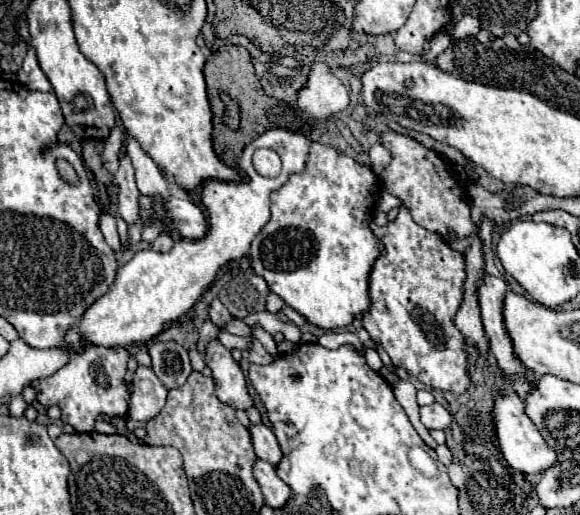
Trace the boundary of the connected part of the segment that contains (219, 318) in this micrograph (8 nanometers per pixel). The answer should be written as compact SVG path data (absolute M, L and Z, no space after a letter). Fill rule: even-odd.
M215 299L213 303L211 303L211 309L209 309L209 317L211 317L211 321L213 323L217 323L217 325L225 325L225 319L227 319L227 309L221 305L221 301L219 299Z

